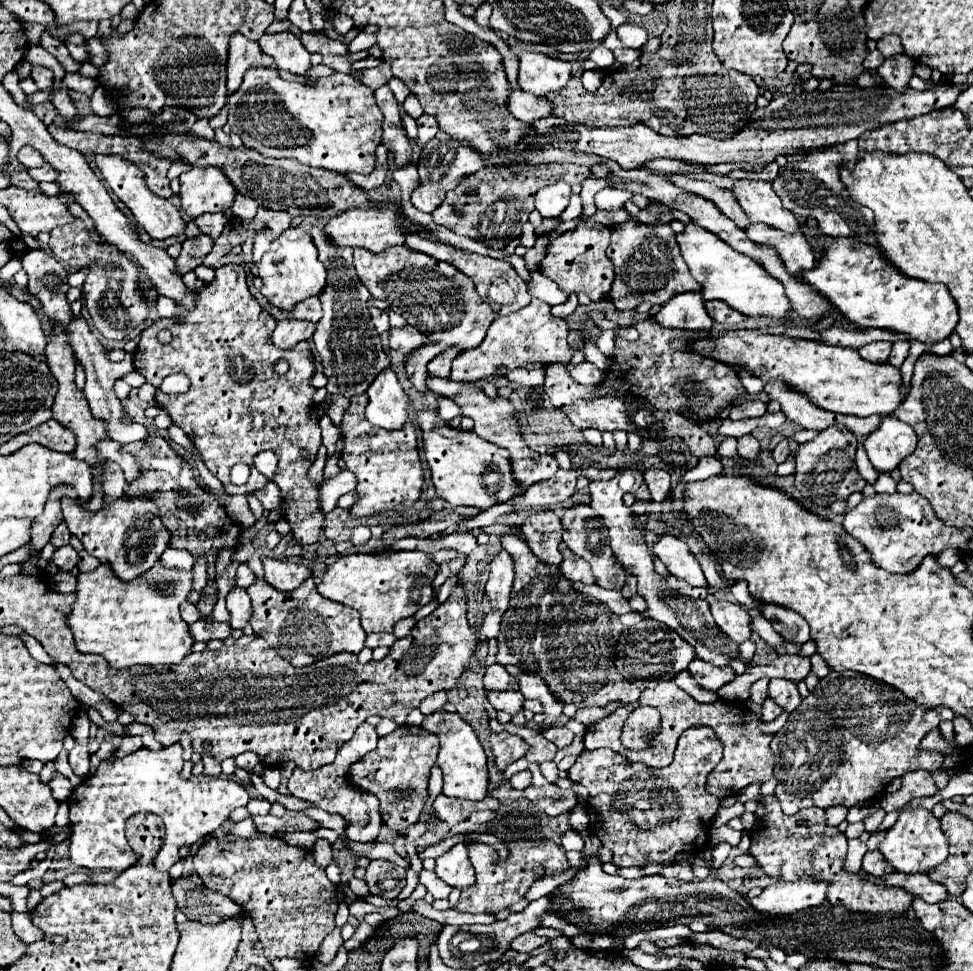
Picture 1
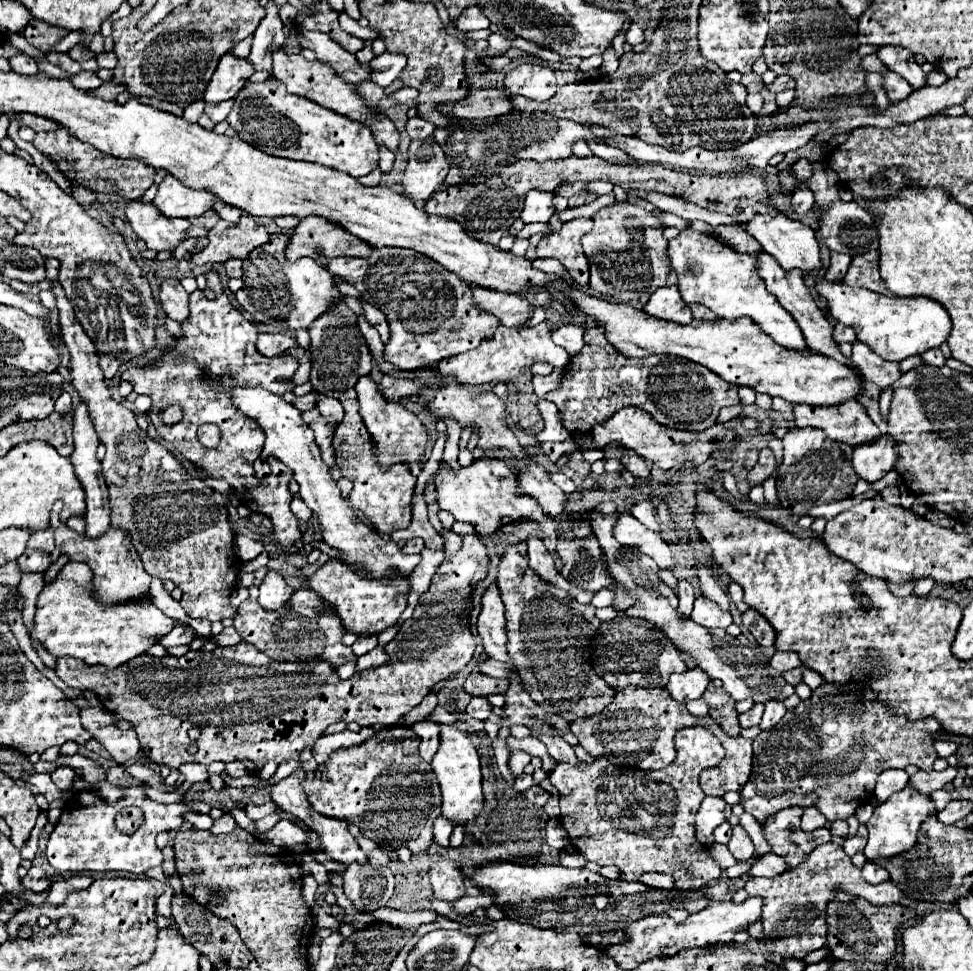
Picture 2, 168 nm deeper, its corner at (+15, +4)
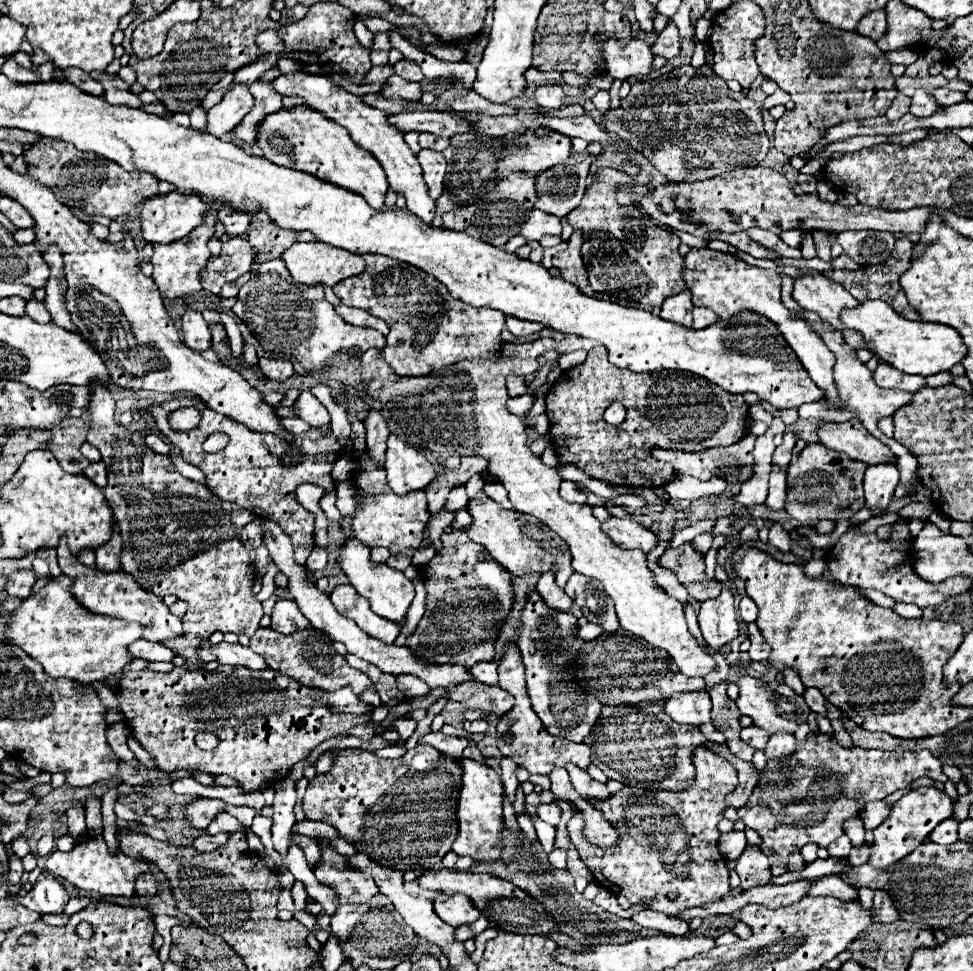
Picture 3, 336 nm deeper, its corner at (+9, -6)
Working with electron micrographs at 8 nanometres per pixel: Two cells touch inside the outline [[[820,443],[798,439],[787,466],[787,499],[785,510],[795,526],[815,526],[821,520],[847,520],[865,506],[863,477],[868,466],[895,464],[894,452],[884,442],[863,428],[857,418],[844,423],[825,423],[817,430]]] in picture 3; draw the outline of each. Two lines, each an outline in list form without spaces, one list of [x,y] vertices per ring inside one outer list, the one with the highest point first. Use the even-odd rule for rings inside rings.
[[[857,418],[844,423],[825,423],[817,430],[819,442],[825,448],[837,450],[868,466],[895,464],[894,452],[884,442],[863,428]]]
[[[798,439],[787,466],[787,499],[785,510],[795,526],[815,526],[821,520],[847,520],[865,506],[863,477],[868,465],[849,458],[837,450],[825,448],[822,443]]]

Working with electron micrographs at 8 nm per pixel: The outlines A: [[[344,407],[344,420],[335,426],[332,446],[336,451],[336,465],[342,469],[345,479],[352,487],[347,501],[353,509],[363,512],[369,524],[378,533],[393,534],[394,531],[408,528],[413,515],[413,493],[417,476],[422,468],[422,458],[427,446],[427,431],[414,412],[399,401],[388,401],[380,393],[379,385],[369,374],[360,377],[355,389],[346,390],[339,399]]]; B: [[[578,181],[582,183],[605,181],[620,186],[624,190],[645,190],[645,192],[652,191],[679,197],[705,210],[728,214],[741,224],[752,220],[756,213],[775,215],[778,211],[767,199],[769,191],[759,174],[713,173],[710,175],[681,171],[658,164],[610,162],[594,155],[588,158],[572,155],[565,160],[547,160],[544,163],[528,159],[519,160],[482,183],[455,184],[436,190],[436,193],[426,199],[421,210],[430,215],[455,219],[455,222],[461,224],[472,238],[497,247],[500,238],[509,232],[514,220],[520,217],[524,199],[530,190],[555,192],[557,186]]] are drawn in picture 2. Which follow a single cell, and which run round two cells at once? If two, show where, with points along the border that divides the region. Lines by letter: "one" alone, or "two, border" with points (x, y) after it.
A: two, border (355, 388), (358, 412), (372, 438), (378, 461), (384, 466), (401, 461), (416, 477)
B: one

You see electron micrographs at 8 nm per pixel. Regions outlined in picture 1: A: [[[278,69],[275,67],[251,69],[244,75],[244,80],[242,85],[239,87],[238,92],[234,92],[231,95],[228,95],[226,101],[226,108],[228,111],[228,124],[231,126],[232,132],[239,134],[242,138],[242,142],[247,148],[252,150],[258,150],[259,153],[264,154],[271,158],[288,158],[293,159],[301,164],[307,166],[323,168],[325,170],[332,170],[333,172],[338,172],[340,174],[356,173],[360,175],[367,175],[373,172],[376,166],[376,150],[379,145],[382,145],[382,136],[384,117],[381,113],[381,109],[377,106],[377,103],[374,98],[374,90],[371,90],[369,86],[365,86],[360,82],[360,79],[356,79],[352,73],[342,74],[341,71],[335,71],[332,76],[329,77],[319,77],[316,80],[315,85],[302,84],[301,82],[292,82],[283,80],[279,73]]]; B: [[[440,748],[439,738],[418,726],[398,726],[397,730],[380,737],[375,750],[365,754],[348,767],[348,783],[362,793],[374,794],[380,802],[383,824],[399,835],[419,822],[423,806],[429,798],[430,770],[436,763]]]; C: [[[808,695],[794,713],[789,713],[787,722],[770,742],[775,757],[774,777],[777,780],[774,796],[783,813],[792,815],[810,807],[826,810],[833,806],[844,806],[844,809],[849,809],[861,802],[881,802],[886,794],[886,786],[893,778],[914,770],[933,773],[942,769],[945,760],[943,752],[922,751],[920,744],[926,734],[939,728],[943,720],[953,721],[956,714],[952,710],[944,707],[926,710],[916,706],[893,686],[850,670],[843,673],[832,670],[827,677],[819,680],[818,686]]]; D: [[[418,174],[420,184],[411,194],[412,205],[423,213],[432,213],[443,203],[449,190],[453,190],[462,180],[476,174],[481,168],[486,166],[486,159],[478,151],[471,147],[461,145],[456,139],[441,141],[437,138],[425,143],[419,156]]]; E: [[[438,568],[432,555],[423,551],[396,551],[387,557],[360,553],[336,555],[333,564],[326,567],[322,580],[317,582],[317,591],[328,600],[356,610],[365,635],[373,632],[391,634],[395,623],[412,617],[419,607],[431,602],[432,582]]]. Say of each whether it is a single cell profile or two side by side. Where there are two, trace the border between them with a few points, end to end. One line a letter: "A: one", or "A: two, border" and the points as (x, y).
A: one
B: one
C: one
D: one
E: one

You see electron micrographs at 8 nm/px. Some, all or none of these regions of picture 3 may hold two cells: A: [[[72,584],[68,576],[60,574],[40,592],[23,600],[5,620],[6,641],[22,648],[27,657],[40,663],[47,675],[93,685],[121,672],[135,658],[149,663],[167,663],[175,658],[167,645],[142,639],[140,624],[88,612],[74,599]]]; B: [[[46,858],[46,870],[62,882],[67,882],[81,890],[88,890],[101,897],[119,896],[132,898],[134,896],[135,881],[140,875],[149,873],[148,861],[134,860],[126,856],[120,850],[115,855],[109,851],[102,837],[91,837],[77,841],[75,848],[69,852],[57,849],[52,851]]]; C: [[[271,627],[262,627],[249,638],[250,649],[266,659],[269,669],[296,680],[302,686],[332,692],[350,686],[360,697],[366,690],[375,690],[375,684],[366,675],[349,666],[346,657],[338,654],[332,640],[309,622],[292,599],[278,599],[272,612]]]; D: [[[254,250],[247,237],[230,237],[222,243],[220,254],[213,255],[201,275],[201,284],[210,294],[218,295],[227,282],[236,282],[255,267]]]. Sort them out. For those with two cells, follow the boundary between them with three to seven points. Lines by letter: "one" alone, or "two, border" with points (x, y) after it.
A: two, border (141, 639), (136, 639), (128, 647), (128, 653), (133, 658)
B: one
C: two, border (271, 626), (276, 631), (285, 634), (291, 634), (297, 629), (302, 628), (312, 629)
D: one

